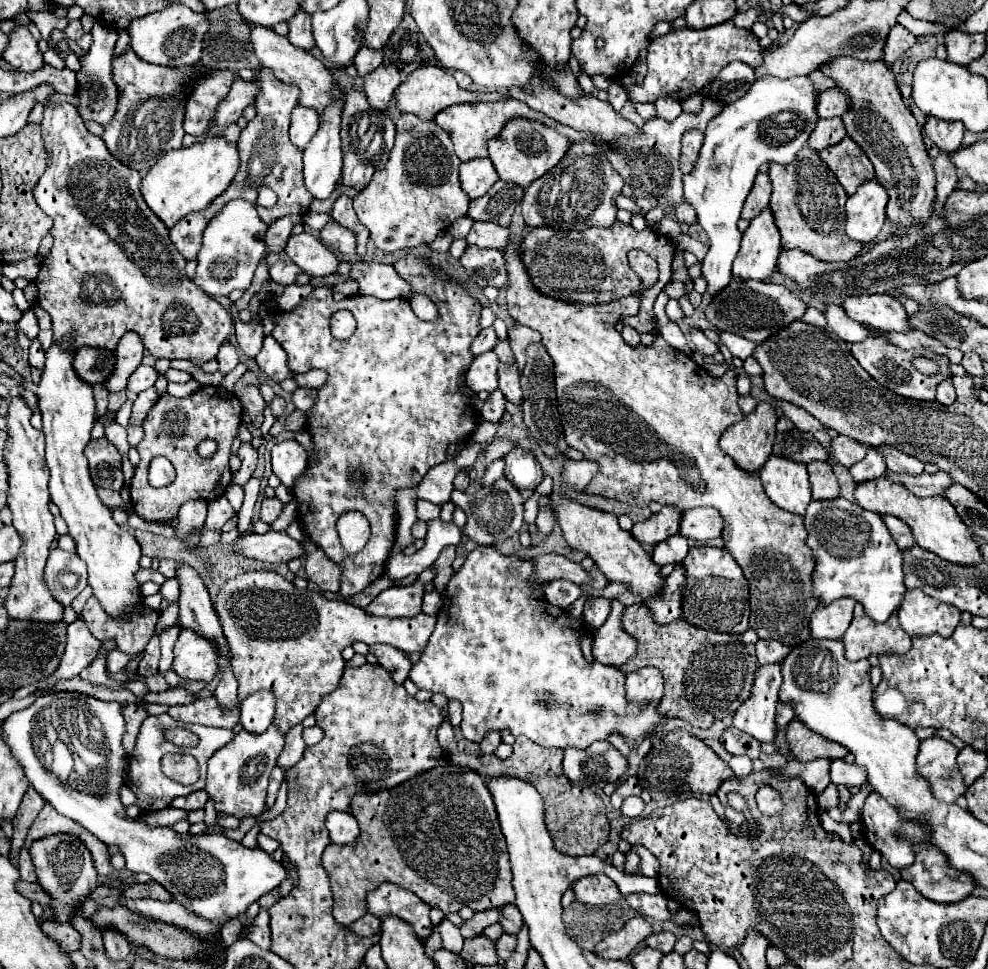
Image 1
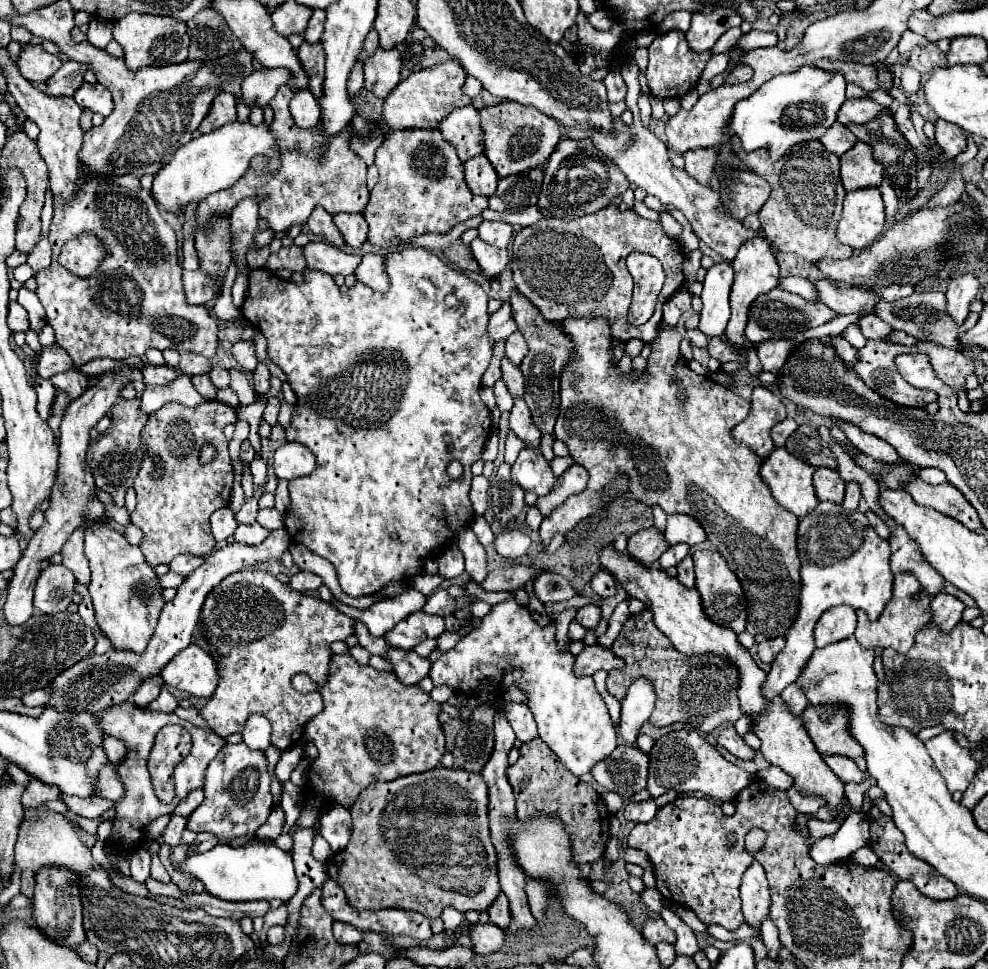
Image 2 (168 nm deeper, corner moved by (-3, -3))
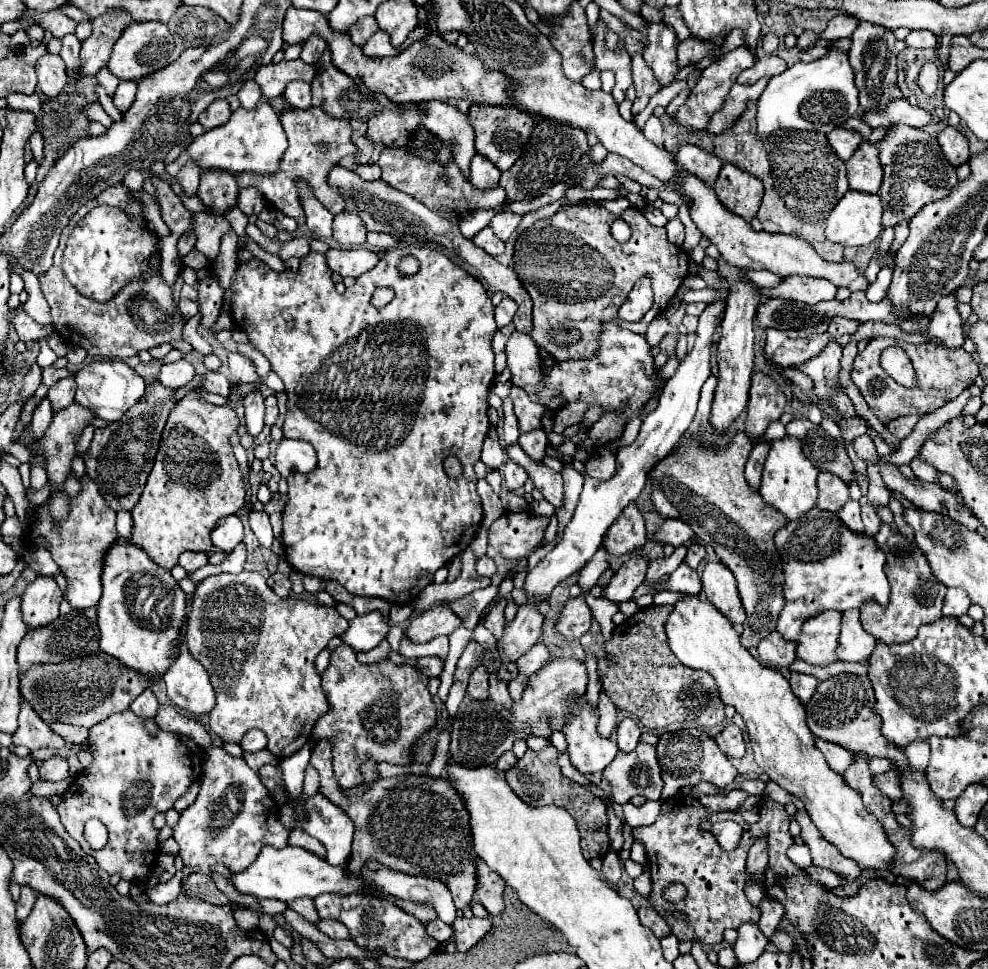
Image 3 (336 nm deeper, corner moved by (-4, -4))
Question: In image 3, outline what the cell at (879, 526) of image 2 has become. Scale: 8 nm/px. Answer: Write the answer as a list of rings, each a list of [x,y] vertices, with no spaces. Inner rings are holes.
[[[863,503],[861,505],[861,517],[863,517],[863,523],[865,523],[865,529],[869,535],[873,535],[875,531],[879,531],[879,525],[881,525],[881,519],[877,517],[875,509],[869,505],[869,503]]]

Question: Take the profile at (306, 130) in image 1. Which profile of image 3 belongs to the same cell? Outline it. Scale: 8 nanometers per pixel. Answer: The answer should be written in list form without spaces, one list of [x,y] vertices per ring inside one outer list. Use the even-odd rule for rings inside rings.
[[[291,81],[285,91],[283,91],[285,99],[297,107],[297,109],[307,109],[311,107],[311,85],[305,81]]]

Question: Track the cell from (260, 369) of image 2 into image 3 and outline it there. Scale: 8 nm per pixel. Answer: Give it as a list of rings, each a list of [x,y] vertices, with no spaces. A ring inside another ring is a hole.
[[[255,391],[255,393],[249,393],[245,399],[243,399],[243,405],[245,405],[245,427],[247,427],[247,433],[257,437],[263,429],[263,413],[265,413],[265,405],[263,405],[265,397]]]

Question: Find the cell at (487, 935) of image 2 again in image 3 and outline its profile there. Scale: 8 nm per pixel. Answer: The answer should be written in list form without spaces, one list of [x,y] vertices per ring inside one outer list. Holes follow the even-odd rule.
[[[457,917],[453,921],[453,933],[455,933],[455,945],[457,951],[467,951],[471,949],[471,945],[475,945],[477,941],[483,939],[485,933],[491,931],[491,921],[489,919],[465,919],[465,917]]]

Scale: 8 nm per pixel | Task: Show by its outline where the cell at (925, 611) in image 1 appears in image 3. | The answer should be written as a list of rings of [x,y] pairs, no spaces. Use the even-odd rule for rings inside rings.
[[[949,589],[943,601],[943,615],[947,617],[959,617],[965,615],[971,601],[963,589]]]

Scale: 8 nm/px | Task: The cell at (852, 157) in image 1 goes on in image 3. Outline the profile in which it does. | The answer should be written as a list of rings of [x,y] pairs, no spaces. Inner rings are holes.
[[[867,141],[859,145],[847,165],[847,179],[851,189],[861,193],[879,193],[883,169],[879,163],[879,149]]]

